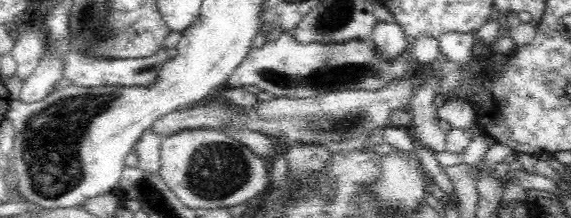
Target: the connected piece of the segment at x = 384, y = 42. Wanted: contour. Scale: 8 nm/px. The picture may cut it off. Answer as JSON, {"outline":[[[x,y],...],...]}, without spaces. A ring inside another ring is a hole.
{"outline":[[[392,20],[392,22],[377,22],[370,36],[379,58],[385,58],[389,62],[396,60],[408,46],[406,41],[408,36],[404,34],[395,20]]]}

